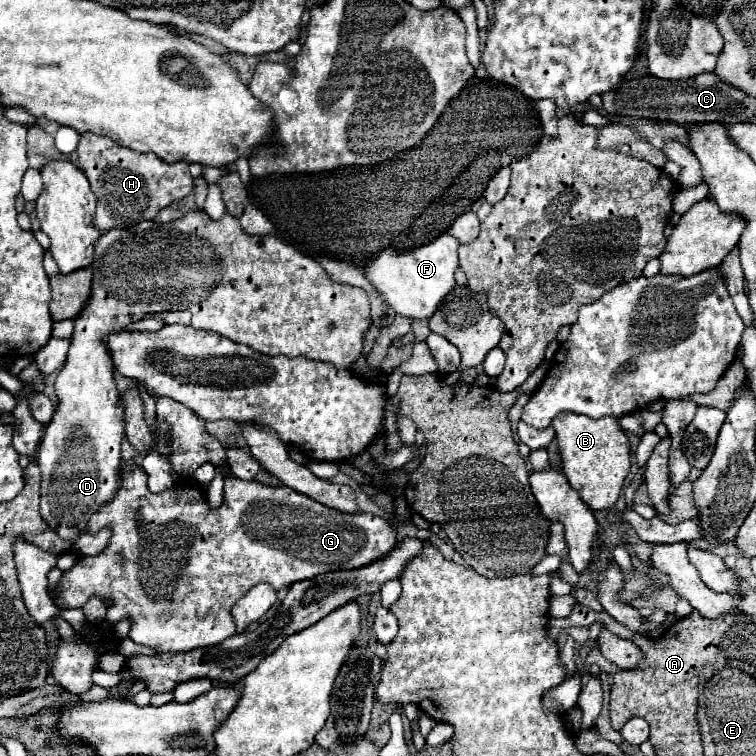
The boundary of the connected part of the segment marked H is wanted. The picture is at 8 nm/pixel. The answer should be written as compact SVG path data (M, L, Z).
M87 132L79 140L77 156L77 166L85 172L91 182L91 190L97 194L95 224L101 232L131 228L143 220L153 220L161 208L189 196L193 190L193 178L185 162L165 164L153 154L137 154L119 146L111 138L99 138Z

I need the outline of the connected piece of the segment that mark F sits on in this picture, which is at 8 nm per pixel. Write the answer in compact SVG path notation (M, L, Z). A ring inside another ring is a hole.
M443 234L443 236L435 238L433 242L421 246L421 248L415 248L415 250L387 248L377 258L373 258L365 264L363 274L369 280L369 284L373 286L373 290L397 314L413 318L413 320L423 320L423 318L433 316L439 302L455 286L453 274L459 266L457 248L459 248L459 242L451 234Z

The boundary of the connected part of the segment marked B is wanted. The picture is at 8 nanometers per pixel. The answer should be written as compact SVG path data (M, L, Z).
M563 412L551 424L559 442L559 454L563 472L569 484L581 494L591 510L609 510L615 506L623 480L631 468L631 448L627 434L617 426L617 418L607 416L601 420L589 420L587 416Z

